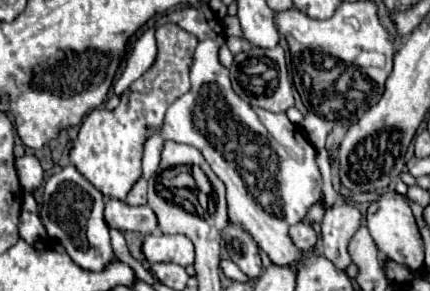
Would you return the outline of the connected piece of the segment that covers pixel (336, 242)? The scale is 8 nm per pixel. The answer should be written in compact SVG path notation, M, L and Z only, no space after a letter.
M335 203L333 207L329 207L321 221L323 257L329 259L341 271L345 271L347 265L351 265L347 243L355 235L359 225L361 225L359 209L347 203Z

